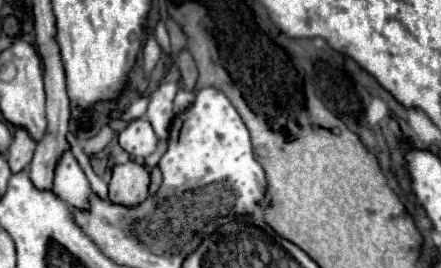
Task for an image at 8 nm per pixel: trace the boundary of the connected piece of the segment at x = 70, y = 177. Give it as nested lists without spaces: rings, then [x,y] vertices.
[[[69,149],[61,153],[61,161],[57,161],[57,173],[55,173],[51,189],[71,209],[89,209],[91,187],[83,169],[79,167],[77,159],[73,157]]]

